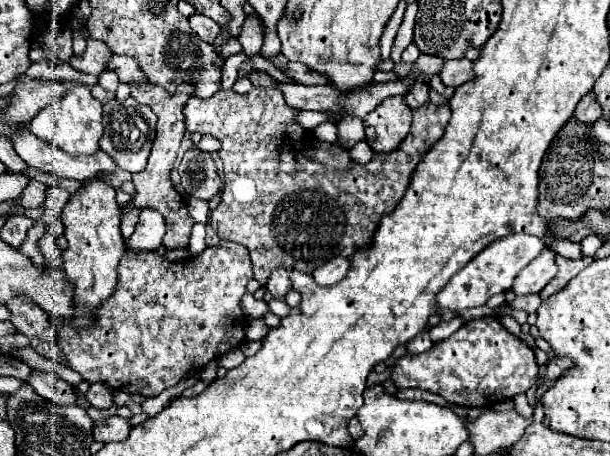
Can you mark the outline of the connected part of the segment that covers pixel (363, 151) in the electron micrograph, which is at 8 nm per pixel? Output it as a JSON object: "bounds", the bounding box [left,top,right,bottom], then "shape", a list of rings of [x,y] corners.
{"bounds":[350,140,374,164],"shape":[[[366,140],[358,142],[358,144],[352,146],[352,150],[350,150],[350,158],[356,160],[358,164],[368,164],[372,156],[374,156],[374,152],[370,152],[370,146],[368,146]]]}

